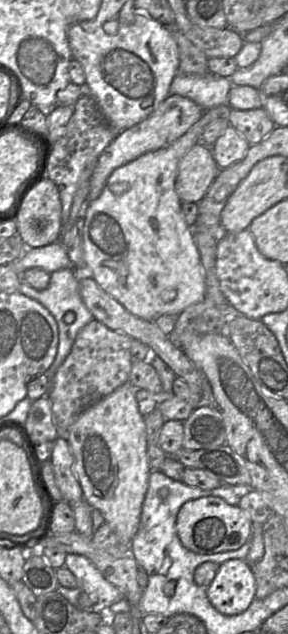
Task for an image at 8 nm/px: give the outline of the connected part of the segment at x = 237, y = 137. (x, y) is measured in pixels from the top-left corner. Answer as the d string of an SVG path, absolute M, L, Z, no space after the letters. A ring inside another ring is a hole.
M228 126L211 147L213 157L220 169L243 160L251 145L232 126Z

